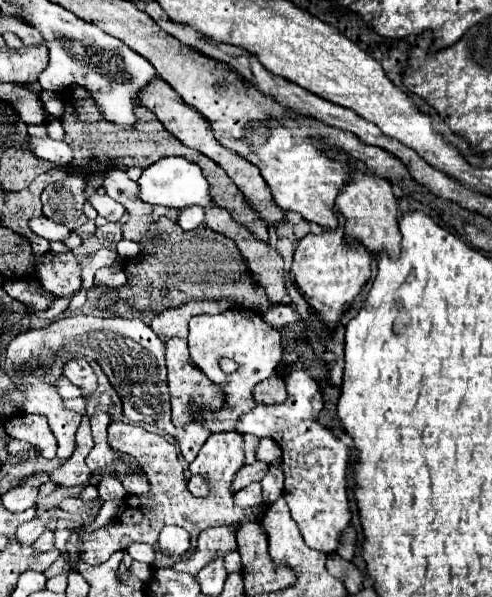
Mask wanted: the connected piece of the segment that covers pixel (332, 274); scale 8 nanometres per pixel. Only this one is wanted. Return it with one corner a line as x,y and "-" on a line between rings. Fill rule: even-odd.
339,214
337,230
323,230
321,234
307,234
299,240
293,264
291,264
291,280
297,284
301,294
309,300
307,304
319,314
319,320
325,324
329,332
339,326
341,316
351,306
353,298
361,292
371,276
371,254
361,248
345,248
345,218

